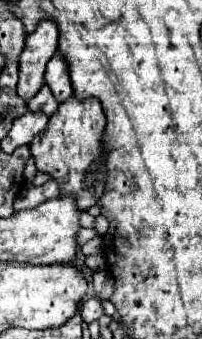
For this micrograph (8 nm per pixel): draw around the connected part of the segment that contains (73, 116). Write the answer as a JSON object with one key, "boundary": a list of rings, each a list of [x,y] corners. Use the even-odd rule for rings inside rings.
{"boundary":[[[71,96],[59,106],[59,110],[49,118],[47,128],[39,134],[39,140],[33,140],[29,150],[39,172],[49,174],[61,186],[61,196],[75,196],[77,208],[91,208],[103,194],[107,180],[105,154],[101,146],[105,130],[105,114],[97,98],[87,98],[79,102]]]}

